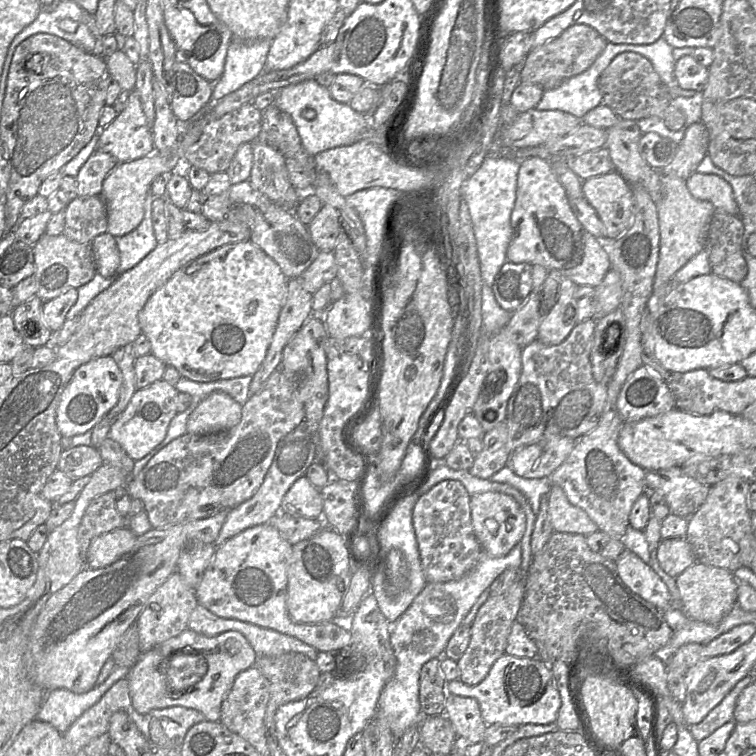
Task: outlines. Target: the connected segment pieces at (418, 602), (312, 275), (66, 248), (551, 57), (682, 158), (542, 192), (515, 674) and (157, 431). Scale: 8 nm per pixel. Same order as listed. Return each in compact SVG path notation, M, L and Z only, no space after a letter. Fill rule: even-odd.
M519 543L502 557L492 557L482 550L481 558L477 564L463 577L448 582L426 583L422 591L414 598L404 613L396 621L389 621L390 642L397 663L393 676L386 683L380 694L377 704L377 717L383 717L388 722L391 733L396 740L402 737L407 728L412 725L417 725L421 720L419 677L423 664L431 658L443 657L443 652L448 640L461 624L462 619L470 611L481 593L490 587L496 577L504 570L508 568L520 569L521 562L521 546Z
M320 251L313 263L299 277L303 288L314 294L337 275L337 263L333 251Z
M44 234L33 246L38 296L43 302L56 298L69 289L78 289L97 274L91 244L70 240L63 234Z
M574 24L556 38L533 48L523 59L520 82L542 85L550 79L567 79L587 70L605 49L607 40L593 27Z
M701 121L691 124L678 144L673 161L658 170L660 175L674 175L687 179L707 154L707 148L708 132L705 125Z
M529 157L520 163L517 175L516 200L510 216L512 237L506 251L507 261L542 265L548 271L558 270L576 285L598 286L611 268L609 248L584 229L573 213L565 189L560 184L550 162Z
M506 653L493 663L489 673L480 683L470 686L459 679L448 681L447 693L476 699L487 725L553 723L561 706L560 693L548 663L538 658L516 657Z
M163 379L137 389L123 413L115 418L108 437L118 442L133 460L142 459L165 439L169 424L177 414L177 393L175 387Z

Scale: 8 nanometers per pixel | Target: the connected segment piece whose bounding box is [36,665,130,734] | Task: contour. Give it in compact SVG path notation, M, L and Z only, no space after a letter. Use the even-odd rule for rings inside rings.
M115 665L104 683L86 693L77 694L67 689L47 692L36 720L49 723L63 734L85 711L99 702L116 682L126 678L129 669Z

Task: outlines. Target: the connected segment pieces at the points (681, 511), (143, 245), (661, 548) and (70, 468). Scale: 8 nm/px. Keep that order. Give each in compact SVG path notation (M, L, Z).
M681 467L646 471L647 491L660 492L670 513L690 518L706 501L710 487L688 476Z
M150 190L145 199L144 218L140 225L126 235L115 237L120 252L120 265L116 275L120 275L135 267L158 245L152 221L154 199L155 197Z
M686 538L662 539L657 547L657 558L661 568L674 578L696 562L695 553Z
M76 446L62 450L57 469L74 481L93 474L103 463L98 448Z

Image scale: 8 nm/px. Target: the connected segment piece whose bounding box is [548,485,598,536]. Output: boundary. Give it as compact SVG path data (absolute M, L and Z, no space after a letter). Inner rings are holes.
M552 485L548 493L548 513L554 532L587 536L598 530L597 525L581 508L572 505L563 489Z

